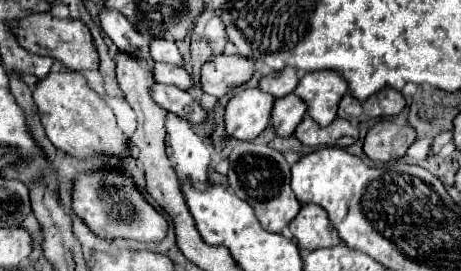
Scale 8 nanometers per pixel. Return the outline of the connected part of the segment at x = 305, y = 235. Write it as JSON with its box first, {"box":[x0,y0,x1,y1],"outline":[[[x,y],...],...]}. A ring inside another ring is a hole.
{"box":[289,205,341,249],"outline":[[[303,205],[295,221],[289,225],[299,249],[321,249],[341,245],[339,233],[329,223],[327,213],[319,205]]]}

